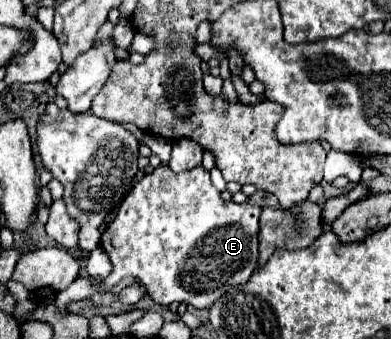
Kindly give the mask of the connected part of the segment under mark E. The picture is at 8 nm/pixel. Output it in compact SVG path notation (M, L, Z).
M158 166L152 174L146 174L118 208L116 218L102 232L100 248L110 256L112 272L106 284L97 286L90 277L77 278L68 288L56 296L58 310L66 310L72 301L90 299L95 292L106 292L106 288L118 284L124 276L136 276L146 288L148 296L158 304L184 302L194 308L208 308L218 300L230 286L244 284L258 266L258 218L262 208L256 204L224 202L220 190L214 188L210 174L198 166L190 172L172 172L168 166Z

